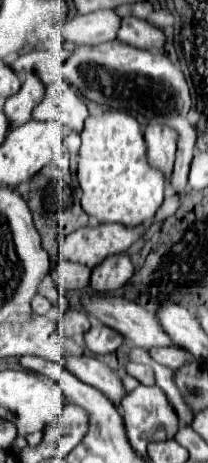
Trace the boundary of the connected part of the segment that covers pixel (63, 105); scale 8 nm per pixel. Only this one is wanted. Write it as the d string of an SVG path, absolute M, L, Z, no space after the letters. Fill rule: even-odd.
M53 82L45 88L45 98L39 104L35 118L37 120L57 120L69 126L75 134L81 132L83 120L87 116L87 106L81 96L77 96L69 82Z

